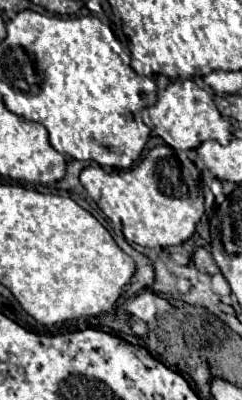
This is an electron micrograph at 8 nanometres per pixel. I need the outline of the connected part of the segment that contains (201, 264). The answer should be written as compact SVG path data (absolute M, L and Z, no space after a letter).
M197 249L197 251L193 253L193 263L195 263L195 267L197 267L201 273L207 273L207 275L219 273L219 267L215 265L211 253L207 253L205 249Z

